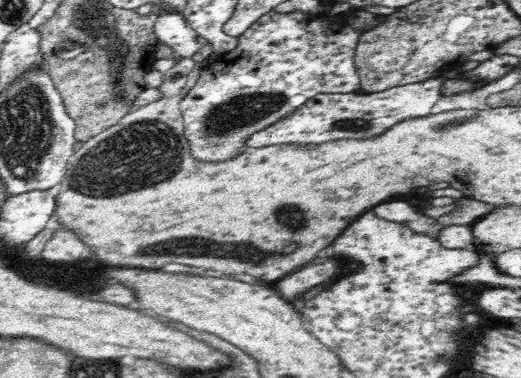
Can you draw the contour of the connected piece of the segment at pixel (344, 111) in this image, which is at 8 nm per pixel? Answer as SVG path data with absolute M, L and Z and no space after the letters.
M442 76L429 77L428 80L414 84L390 86L388 90L382 92L316 95L272 126L254 132L247 141L247 147L252 150L282 144L316 145L345 139L372 139L399 122L428 116L432 112L432 106L441 96L445 80L446 78Z

